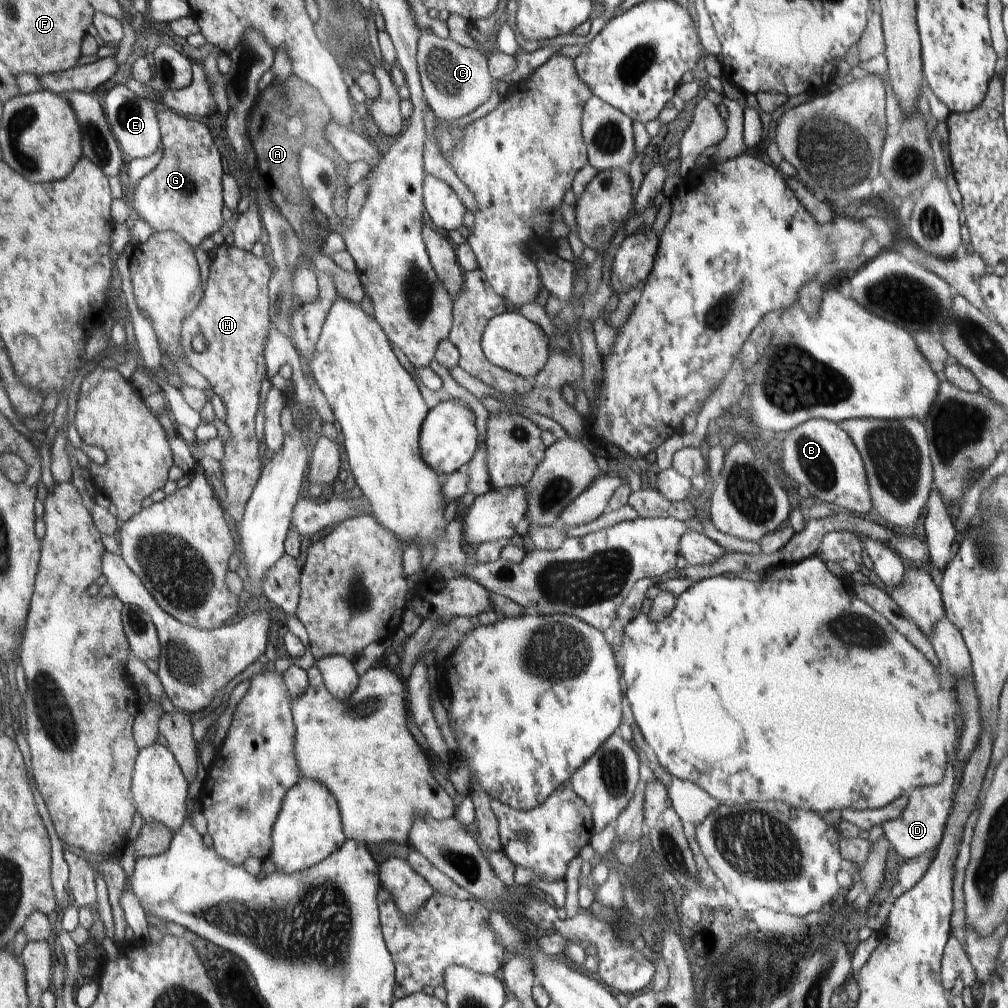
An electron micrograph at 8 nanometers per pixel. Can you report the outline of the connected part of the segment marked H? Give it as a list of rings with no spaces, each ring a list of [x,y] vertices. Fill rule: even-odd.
[[[222,243],[218,245],[211,259],[207,280],[204,282],[203,295],[196,310],[182,321],[181,343],[186,355],[186,362],[194,370],[198,370],[212,387],[214,394],[219,396],[226,407],[226,426],[228,426],[232,440],[223,445],[224,458],[221,460],[223,468],[223,483],[226,489],[225,497],[220,500],[222,508],[232,516],[238,524],[243,517],[245,504],[252,496],[255,484],[259,479],[261,468],[265,462],[262,458],[263,445],[258,443],[254,433],[254,419],[258,407],[260,383],[266,376],[264,358],[265,342],[271,322],[269,321],[269,280],[271,268],[264,257],[257,257],[253,253],[240,250],[236,245]],[[204,336],[207,342],[206,350],[197,353],[192,349],[192,338]]]

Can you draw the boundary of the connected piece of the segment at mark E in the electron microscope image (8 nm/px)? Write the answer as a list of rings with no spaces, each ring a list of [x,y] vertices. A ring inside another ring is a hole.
[[[125,84],[113,87],[104,98],[104,112],[120,150],[126,160],[154,154],[161,144],[161,130],[157,112],[145,98],[134,93]]]

